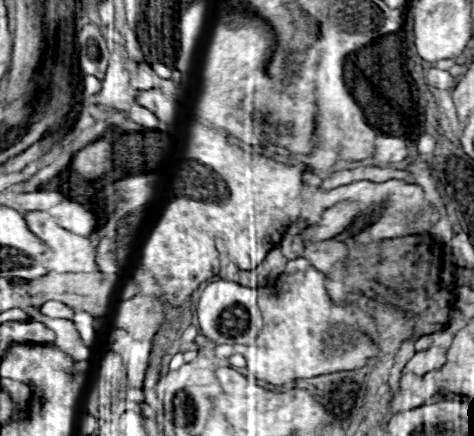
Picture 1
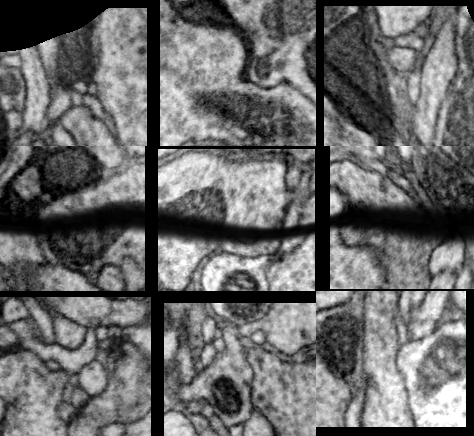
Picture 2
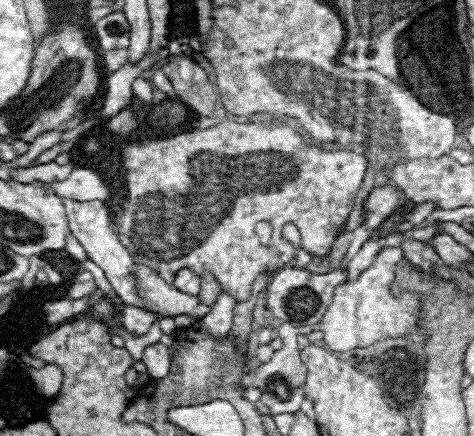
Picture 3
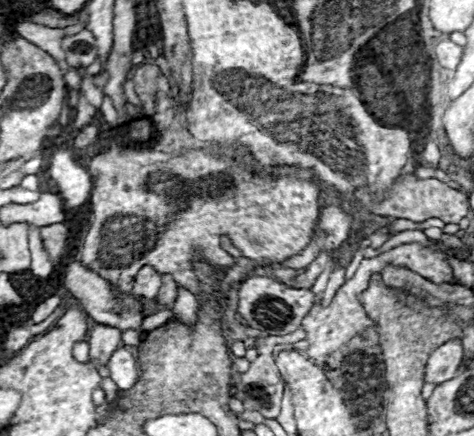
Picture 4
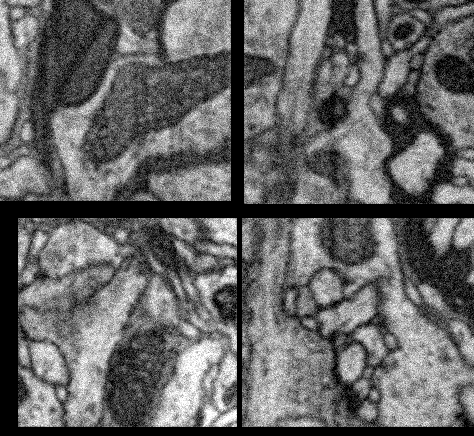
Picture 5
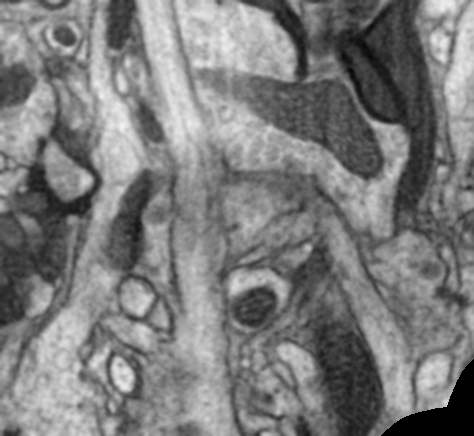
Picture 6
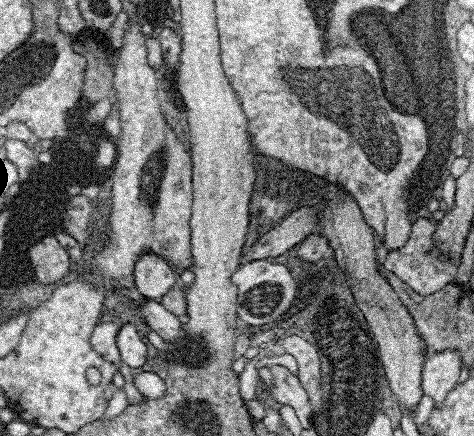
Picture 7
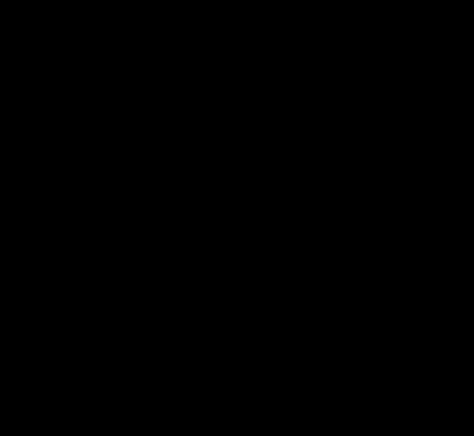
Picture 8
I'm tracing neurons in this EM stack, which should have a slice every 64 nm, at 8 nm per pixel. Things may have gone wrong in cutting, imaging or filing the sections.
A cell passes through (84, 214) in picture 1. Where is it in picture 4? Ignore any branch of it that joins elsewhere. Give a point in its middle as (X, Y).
(50, 209)

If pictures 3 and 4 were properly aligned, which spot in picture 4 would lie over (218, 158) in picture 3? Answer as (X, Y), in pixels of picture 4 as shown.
(175, 176)

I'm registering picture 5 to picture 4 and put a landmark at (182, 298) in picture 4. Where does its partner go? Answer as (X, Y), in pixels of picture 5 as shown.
(291, 306)

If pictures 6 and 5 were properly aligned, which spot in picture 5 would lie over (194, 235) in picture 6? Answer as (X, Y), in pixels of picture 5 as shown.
(274, 222)

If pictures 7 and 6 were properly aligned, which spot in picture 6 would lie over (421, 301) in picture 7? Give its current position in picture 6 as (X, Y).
(410, 314)

